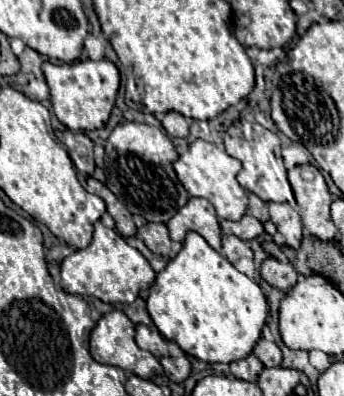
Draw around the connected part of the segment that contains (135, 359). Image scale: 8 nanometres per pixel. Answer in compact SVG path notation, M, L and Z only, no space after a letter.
M111 311L99 319L95 329L91 331L91 357L105 365L115 365L125 371L131 371L143 379L151 379L155 375L163 375L163 367L157 357L153 357L149 351L143 351L135 343L135 325L123 311Z

